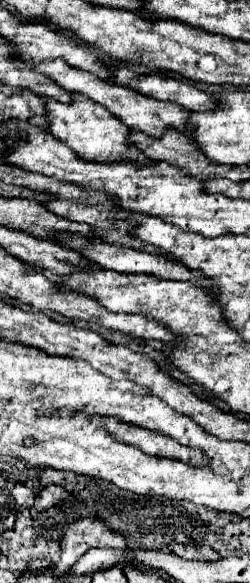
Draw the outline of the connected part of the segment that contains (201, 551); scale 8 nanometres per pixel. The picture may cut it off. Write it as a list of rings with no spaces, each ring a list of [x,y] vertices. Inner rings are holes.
[[[171,544],[171,550],[186,560],[209,561],[219,558],[219,554],[211,546],[205,544]]]

